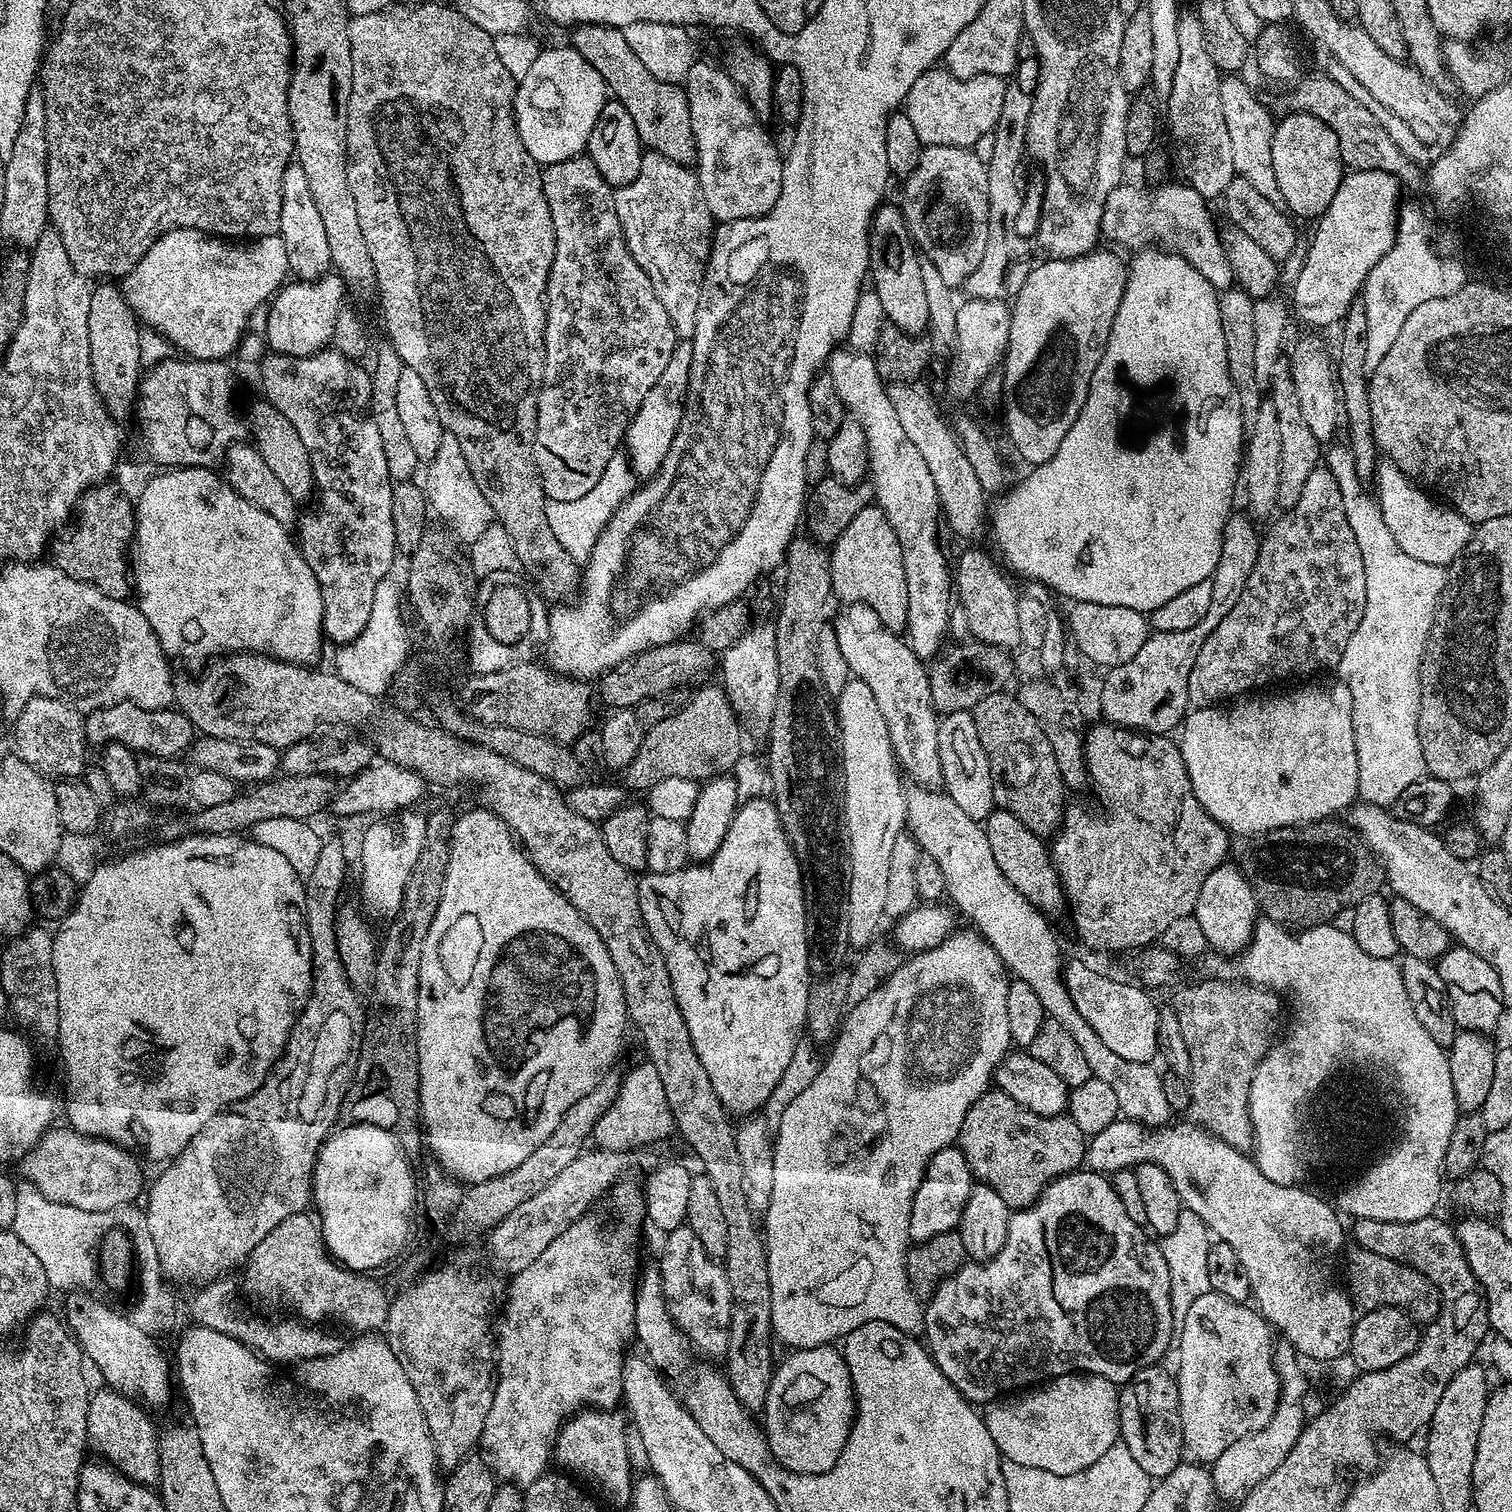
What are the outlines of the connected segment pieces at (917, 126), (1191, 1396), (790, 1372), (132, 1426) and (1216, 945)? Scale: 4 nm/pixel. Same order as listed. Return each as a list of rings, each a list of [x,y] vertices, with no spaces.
[[[933,66],[920,75],[914,86],[910,86],[910,94],[904,100],[902,110],[910,118],[914,130],[918,130],[921,145],[972,148],[983,135],[996,127],[1005,98],[1005,77],[975,76],[963,80],[950,75],[943,67]]]
[[[1209,1290],[1198,1298],[1194,1298],[1193,1305],[1186,1310],[1186,1314],[1182,1319],[1182,1323],[1178,1328],[1178,1344],[1180,1340],[1180,1369],[1175,1369],[1176,1385],[1178,1386],[1178,1398],[1180,1399],[1180,1417],[1182,1418],[1182,1438],[1184,1439],[1184,1447],[1189,1453],[1193,1452],[1193,1457],[1208,1456],[1207,1458],[1215,1458],[1218,1454],[1222,1454],[1222,1450],[1226,1450],[1226,1446],[1230,1446],[1238,1438],[1247,1437],[1249,1434],[1256,1432],[1266,1422],[1270,1422],[1270,1418],[1276,1409],[1277,1398],[1280,1396],[1280,1380],[1277,1378],[1276,1368],[1272,1365],[1272,1354],[1274,1351],[1274,1339],[1270,1333],[1270,1325],[1261,1316],[1255,1307],[1247,1303],[1239,1304],[1230,1298],[1226,1298],[1222,1294]]]
[[[836,1346],[798,1348],[775,1365],[762,1411],[762,1427],[774,1458],[798,1474],[822,1474],[838,1462],[856,1414],[848,1367]]]
[[[111,1390],[103,1391],[93,1391],[88,1401],[86,1426],[91,1447],[93,1444],[104,1455],[101,1457],[128,1480],[136,1484],[155,1485],[160,1478],[158,1428],[152,1425],[151,1418],[143,1412],[145,1409],[133,1397]]]
[[[1225,862],[1210,870],[1206,882],[1202,882],[1194,915],[1198,926],[1202,926],[1202,934],[1211,951],[1225,952],[1226,955],[1235,957],[1248,947],[1256,928],[1258,909],[1250,890],[1250,882],[1246,882],[1244,873],[1235,863]]]

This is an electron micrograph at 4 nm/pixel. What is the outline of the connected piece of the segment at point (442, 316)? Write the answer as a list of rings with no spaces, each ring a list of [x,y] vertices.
[[[416,4],[413,8],[397,6],[374,14],[352,16],[348,22],[348,37],[352,85],[346,110],[346,178],[350,182],[350,194],[354,194],[358,223],[362,225],[362,239],[366,241],[366,250],[370,250],[370,262],[374,262],[380,312],[384,315],[384,328],[388,331],[387,343],[392,345],[404,366],[417,372],[426,385],[426,390],[430,390],[434,410],[438,410],[441,429],[447,435],[458,438],[458,446],[462,446],[462,454],[466,458],[466,466],[470,466],[472,480],[478,482],[478,490],[482,490],[482,498],[490,502],[493,517],[509,535],[517,556],[517,565],[522,569],[523,575],[531,581],[545,601],[560,602],[575,597],[582,584],[582,572],[578,561],[566,554],[562,542],[554,538],[550,522],[546,522],[546,497],[534,458],[536,394],[540,390],[544,373],[546,293],[556,239],[548,199],[544,193],[541,165],[527,152],[516,129],[513,100],[517,81],[506,70],[506,66],[498,62],[494,38],[486,34],[486,30],[474,26],[470,18],[452,6],[446,8],[442,4]]]

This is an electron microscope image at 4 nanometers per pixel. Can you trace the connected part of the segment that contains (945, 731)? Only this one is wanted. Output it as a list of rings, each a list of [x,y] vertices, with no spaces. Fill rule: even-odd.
[[[971,711],[950,712],[941,719],[938,730],[938,758],[942,758],[942,788],[970,818],[985,821],[994,810],[992,775],[986,750],[978,738],[978,726]]]

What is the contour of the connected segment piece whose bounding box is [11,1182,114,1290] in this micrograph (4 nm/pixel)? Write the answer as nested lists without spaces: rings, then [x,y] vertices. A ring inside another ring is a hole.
[[[20,1182],[14,1198],[14,1222],[12,1233],[22,1238],[23,1244],[42,1262],[46,1278],[53,1289],[88,1290],[98,1280],[100,1245],[106,1233],[113,1227],[113,1213],[78,1210],[78,1206],[66,1206],[46,1198],[33,1184]]]

